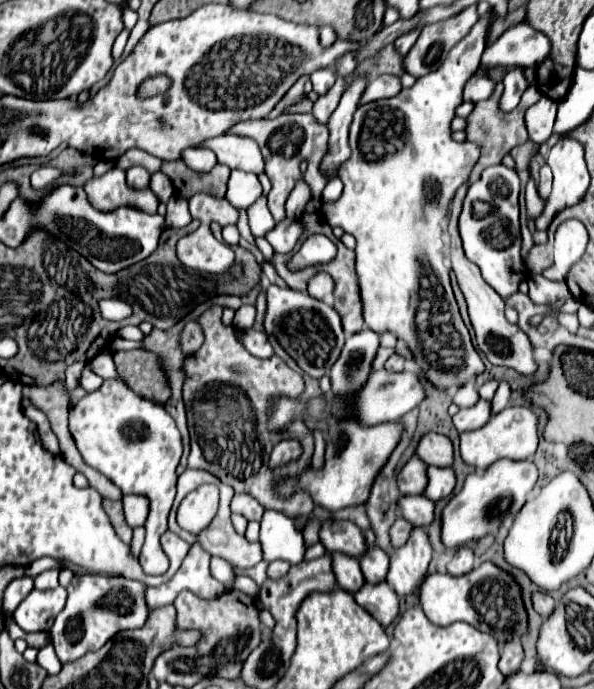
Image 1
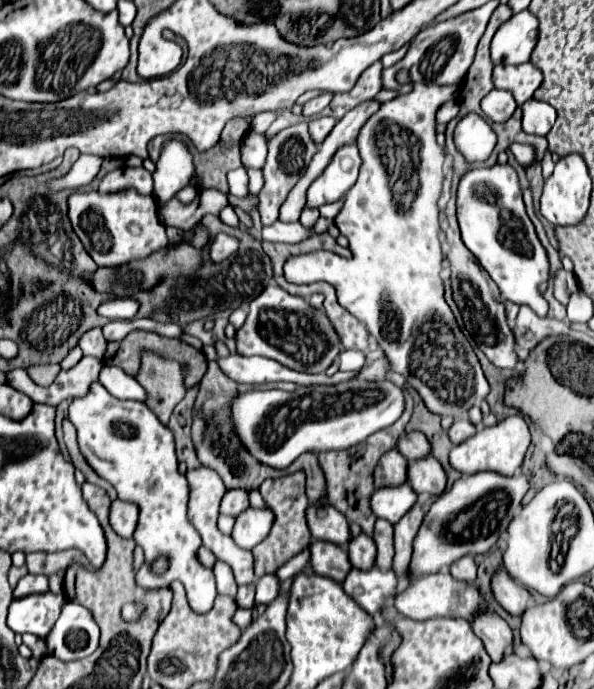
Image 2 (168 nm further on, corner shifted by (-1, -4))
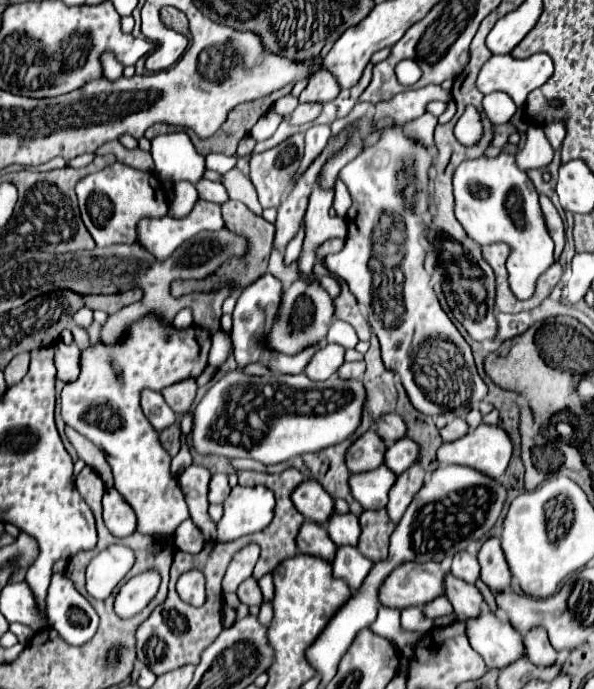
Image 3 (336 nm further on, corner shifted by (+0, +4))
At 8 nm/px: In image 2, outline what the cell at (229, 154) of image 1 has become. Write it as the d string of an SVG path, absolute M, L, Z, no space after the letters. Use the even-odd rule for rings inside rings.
M248 132L240 144L240 160L244 168L262 168L266 160L266 136Z

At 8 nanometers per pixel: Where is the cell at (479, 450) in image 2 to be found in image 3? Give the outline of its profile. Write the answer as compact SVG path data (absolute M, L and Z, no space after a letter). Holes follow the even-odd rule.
M481 424L457 442L441 444L437 450L437 462L469 466L485 472L485 476L493 476L493 480L499 480L509 464L511 450L511 440L505 430Z

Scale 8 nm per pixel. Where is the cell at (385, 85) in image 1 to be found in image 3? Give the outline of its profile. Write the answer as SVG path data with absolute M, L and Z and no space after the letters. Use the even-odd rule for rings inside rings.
M347 128L345 132L341 132L337 138L331 138L329 140L325 152L309 166L309 170L299 178L299 182L295 182L295 188L291 190L291 194L281 202L279 214L277 214L277 222L275 222L275 226L277 226L275 248L277 250L285 250L287 244L299 232L301 222L303 222L303 216L305 216L305 210L307 210L309 194L313 190L313 184L317 182L317 176L321 172L321 166L325 164L325 160L329 158L329 154L337 152L341 148L341 144L345 144L345 140L349 136L349 130L351 128Z

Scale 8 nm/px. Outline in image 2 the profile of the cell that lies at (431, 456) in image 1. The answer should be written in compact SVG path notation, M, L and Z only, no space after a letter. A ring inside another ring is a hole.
M410 432L398 440L398 452L402 452L408 462L422 460L422 456L430 456L430 442L422 432Z

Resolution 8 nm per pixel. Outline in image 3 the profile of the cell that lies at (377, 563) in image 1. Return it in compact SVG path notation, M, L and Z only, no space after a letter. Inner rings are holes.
M333 512L333 516L329 516L325 528L327 528L329 538L337 546L341 546L341 544L355 546L357 540L359 540L359 534L361 534L361 528L357 524L357 516L351 514L351 512L347 512L347 514Z

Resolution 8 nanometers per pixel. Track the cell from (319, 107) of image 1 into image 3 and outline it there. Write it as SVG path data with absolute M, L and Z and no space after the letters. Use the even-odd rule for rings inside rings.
M311 126L305 130L305 154L295 178L299 178L309 168L309 164L325 150L329 138L331 138L329 126Z

